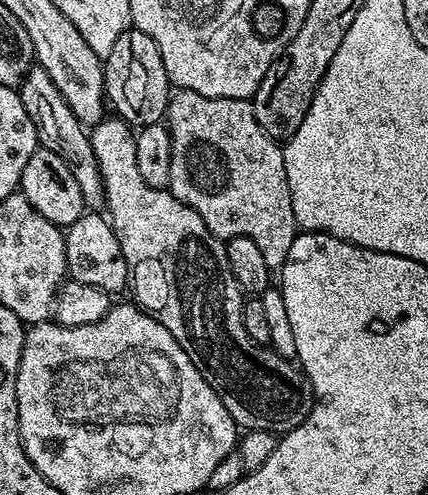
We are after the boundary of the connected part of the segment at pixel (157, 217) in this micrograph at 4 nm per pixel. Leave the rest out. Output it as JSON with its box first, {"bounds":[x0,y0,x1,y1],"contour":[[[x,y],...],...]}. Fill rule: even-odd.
{"bounds":[90,118,313,433],"contour":[[[104,118],[102,123],[94,126],[90,136],[103,182],[105,211],[121,245],[121,253],[125,253],[129,287],[135,290],[134,302],[161,325],[165,325],[175,339],[181,340],[189,353],[189,361],[197,365],[197,373],[209,381],[213,393],[221,397],[221,405],[229,409],[233,421],[240,428],[286,433],[301,425],[301,421],[305,421],[310,413],[313,402],[307,376],[292,360],[279,356],[270,346],[254,343],[249,333],[245,333],[245,295],[239,290],[229,269],[224,240],[214,235],[198,213],[189,209],[189,205],[177,201],[170,190],[149,185],[145,177],[141,177],[141,169],[137,169],[136,132],[122,119]]]}

